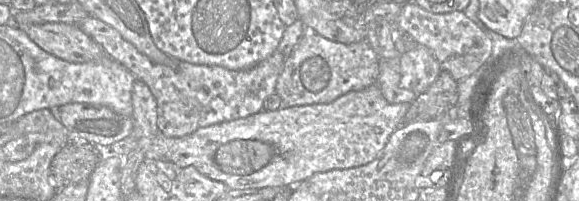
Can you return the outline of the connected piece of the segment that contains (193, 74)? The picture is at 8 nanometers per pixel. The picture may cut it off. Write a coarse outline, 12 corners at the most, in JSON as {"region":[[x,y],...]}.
{"region":[[109,24],[77,26],[144,82],[179,138],[263,110],[287,57],[244,70],[157,64]]}

